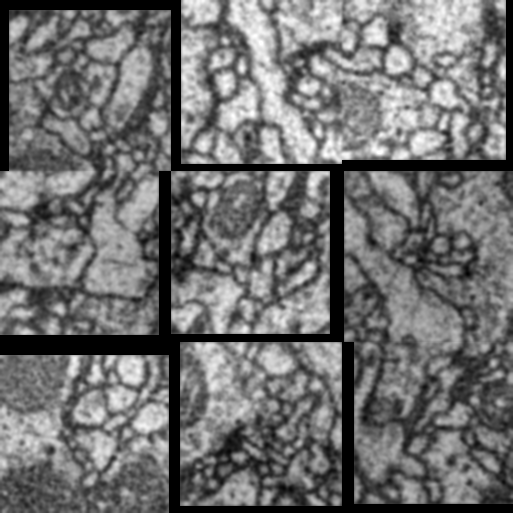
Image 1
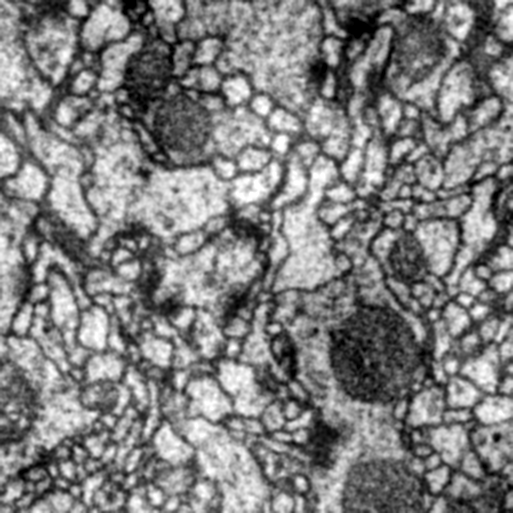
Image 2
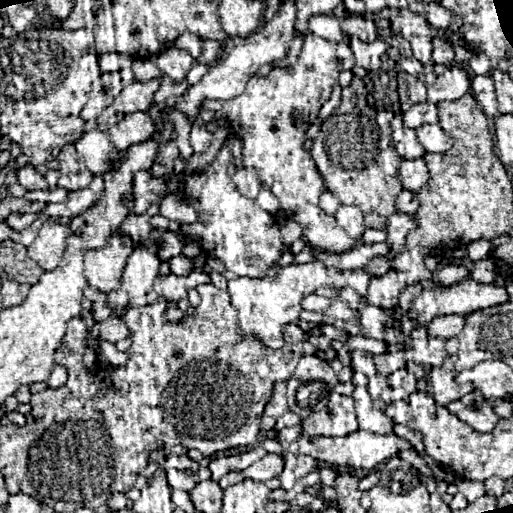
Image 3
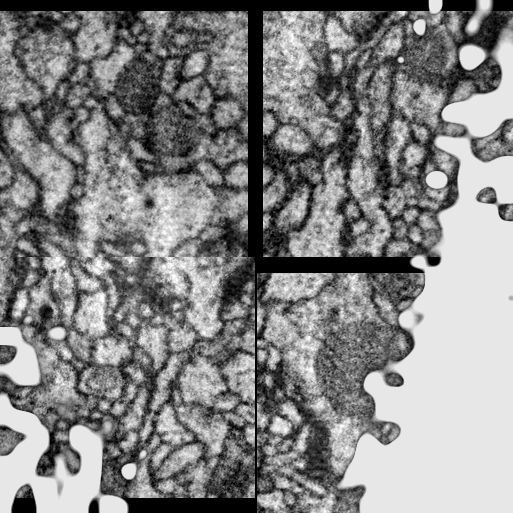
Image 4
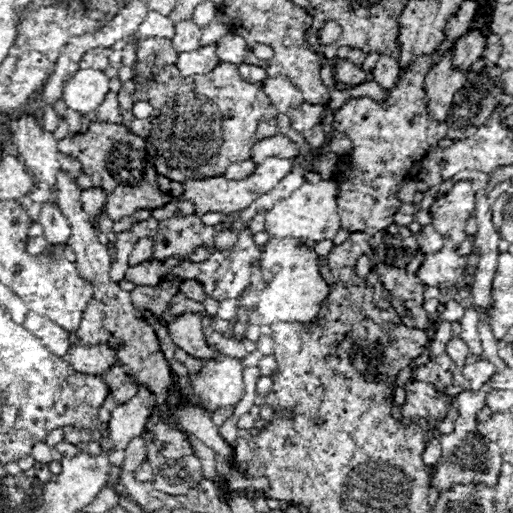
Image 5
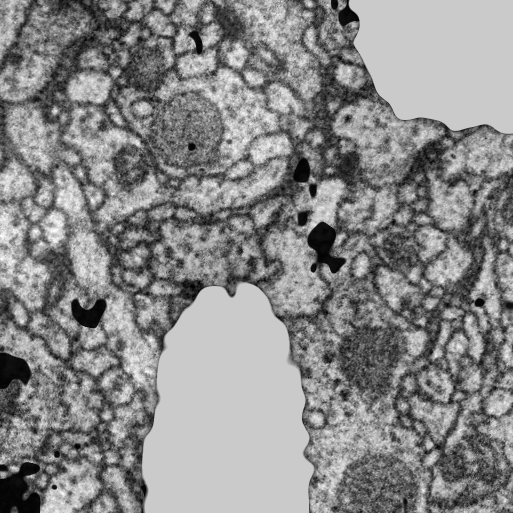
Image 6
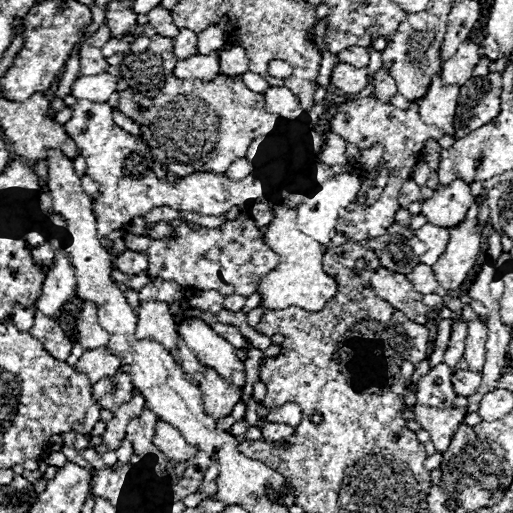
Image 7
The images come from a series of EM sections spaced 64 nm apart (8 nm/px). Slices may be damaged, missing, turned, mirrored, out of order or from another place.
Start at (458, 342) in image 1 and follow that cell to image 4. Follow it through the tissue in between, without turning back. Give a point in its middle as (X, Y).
(47, 54)

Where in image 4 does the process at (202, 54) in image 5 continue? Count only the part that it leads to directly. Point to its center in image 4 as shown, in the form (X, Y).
(196, 92)

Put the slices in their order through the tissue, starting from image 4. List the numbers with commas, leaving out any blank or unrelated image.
4, 2, 3, 1, 7, 6, 5

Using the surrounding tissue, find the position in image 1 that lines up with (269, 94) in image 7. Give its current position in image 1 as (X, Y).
(432, 83)

